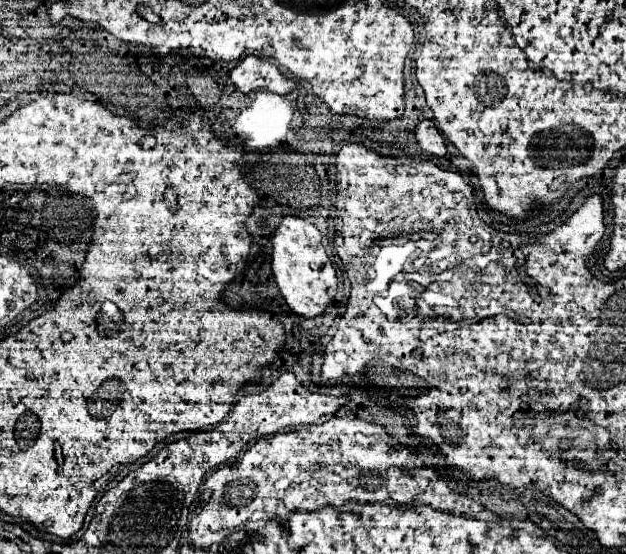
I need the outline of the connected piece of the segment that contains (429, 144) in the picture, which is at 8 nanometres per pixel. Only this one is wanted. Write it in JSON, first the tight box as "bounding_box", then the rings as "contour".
{"bounding_box":[416,119,446,157],"contour":[[[424,119],[424,121],[418,123],[418,127],[416,127],[416,141],[422,147],[422,151],[426,151],[428,155],[434,155],[434,157],[446,155],[444,137],[436,129],[434,121],[430,121],[430,119]]]}

